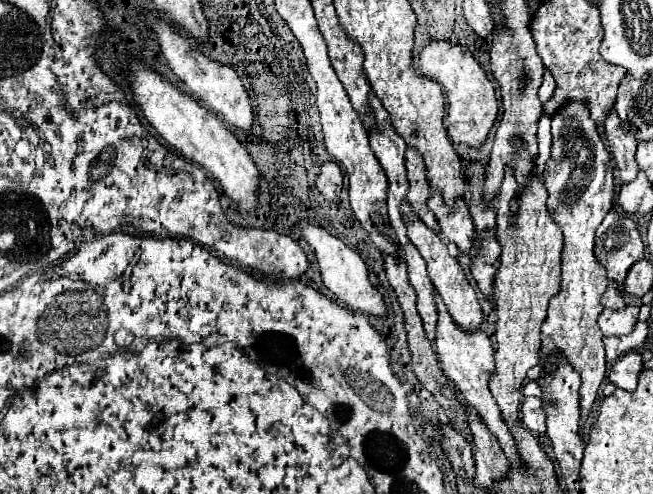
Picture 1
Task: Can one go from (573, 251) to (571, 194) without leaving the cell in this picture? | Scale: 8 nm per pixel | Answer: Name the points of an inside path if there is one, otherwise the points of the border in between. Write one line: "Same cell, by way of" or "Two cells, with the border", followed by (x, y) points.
Same cell, by way of (576, 220)

